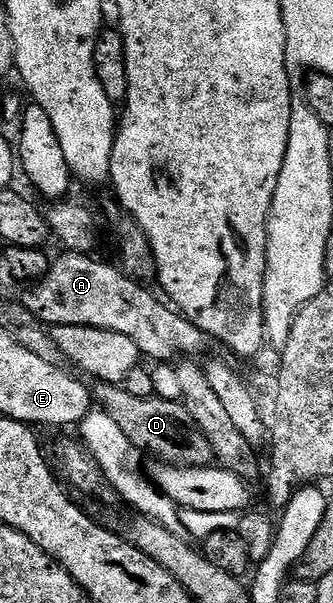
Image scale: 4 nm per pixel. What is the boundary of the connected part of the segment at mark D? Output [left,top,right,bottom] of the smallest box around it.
[91,383,214,467]

